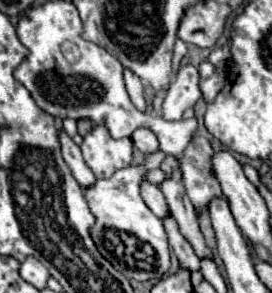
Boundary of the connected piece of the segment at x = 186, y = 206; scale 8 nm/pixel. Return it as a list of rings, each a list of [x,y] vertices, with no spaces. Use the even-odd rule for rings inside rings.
[[[176,168],[176,170],[170,174],[170,178],[166,178],[166,180],[160,184],[160,190],[162,190],[162,194],[166,196],[166,202],[168,202],[170,210],[172,210],[172,214],[176,214],[176,222],[180,222],[180,230],[184,230],[184,236],[188,238],[188,242],[192,242],[192,248],[196,250],[198,258],[212,256],[210,250],[206,248],[204,238],[202,238],[202,232],[200,232],[198,224],[196,224],[194,206],[192,206],[188,194],[186,194],[180,168]]]

